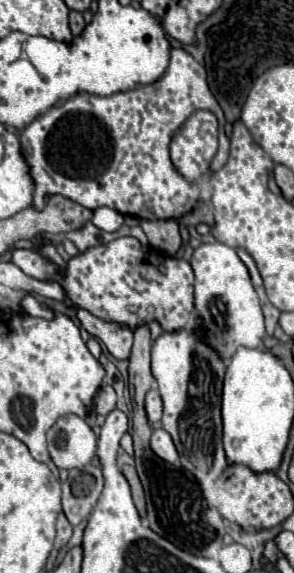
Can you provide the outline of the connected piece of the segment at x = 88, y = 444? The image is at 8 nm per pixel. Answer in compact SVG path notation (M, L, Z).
M66 414L48 430L48 452L58 468L86 466L96 454L96 434L82 418Z

